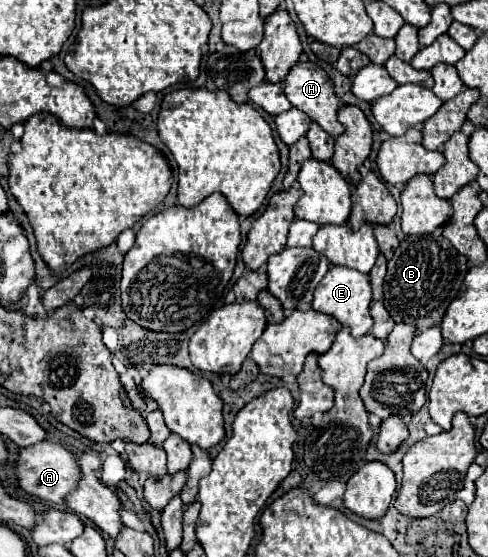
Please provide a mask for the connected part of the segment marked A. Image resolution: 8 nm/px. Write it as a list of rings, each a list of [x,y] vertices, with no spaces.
[[[44,440],[42,444],[34,444],[34,448],[20,450],[16,476],[18,476],[20,486],[28,494],[34,494],[34,496],[48,500],[48,502],[54,502],[54,504],[64,504],[66,496],[70,492],[74,492],[74,488],[78,488],[82,470],[80,470],[80,464],[78,464],[74,452],[70,452],[62,444],[54,444],[54,442]]]

